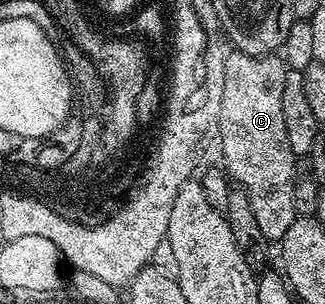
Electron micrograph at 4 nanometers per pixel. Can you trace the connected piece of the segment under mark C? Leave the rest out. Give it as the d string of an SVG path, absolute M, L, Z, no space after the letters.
M231 53L224 68L224 100L220 100L221 165L248 196L252 212L256 212L256 224L260 224L260 232L264 232L268 240L282 239L292 220L299 217L294 195L296 155L288 144L288 128L284 128L287 69L286 62L277 53L257 56Z

